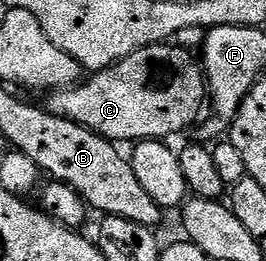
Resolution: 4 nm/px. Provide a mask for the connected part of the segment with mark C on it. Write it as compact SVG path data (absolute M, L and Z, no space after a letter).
M168 43L143 47L138 53L130 53L130 57L118 61L113 67L89 74L74 87L49 94L47 110L58 117L74 121L117 145L132 145L145 139L171 140L171 135L180 135L187 127L201 122L200 110L203 107L205 110L206 100L210 95L206 72L198 62L197 56L195 59L192 55L195 54L189 48Z

